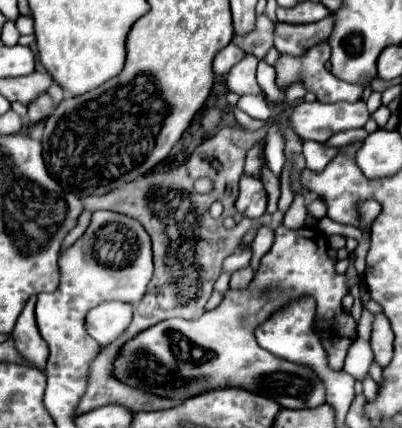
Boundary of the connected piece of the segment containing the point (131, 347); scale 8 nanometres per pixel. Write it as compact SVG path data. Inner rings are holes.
M279 226L279 228L275 228L275 240L273 240L271 250L261 258L261 266L245 290L227 290L221 304L217 308L205 312L197 320L169 318L169 320L161 320L161 322L153 324L145 332L139 332L135 338L127 340L121 346L119 354L113 362L113 376L119 382L129 384L133 388L139 388L149 394L163 396L163 398L179 400L179 402L193 398L197 394L209 392L209 390L217 390L217 388L243 388L247 392L271 398L277 404L281 404L283 408L293 408L293 410L317 408L319 404L325 402L325 388L323 388L321 380L317 380L317 376L313 376L313 372L309 372L309 368L289 364L287 360L281 360L281 358L261 350L253 336L253 328L259 326L261 322L265 322L265 318L269 318L269 314L279 310L285 304L285 300L293 300L293 298L299 298L305 294L315 296L317 316L327 316L333 320L331 330L323 332L323 344L325 344L325 350L329 352L329 366L343 368L347 348L357 338L357 322L353 320L353 316L349 316L341 308L341 298L347 294L347 286L345 286L345 276L335 274L335 262L327 256L327 236L317 232L315 228L289 230L285 226Z

